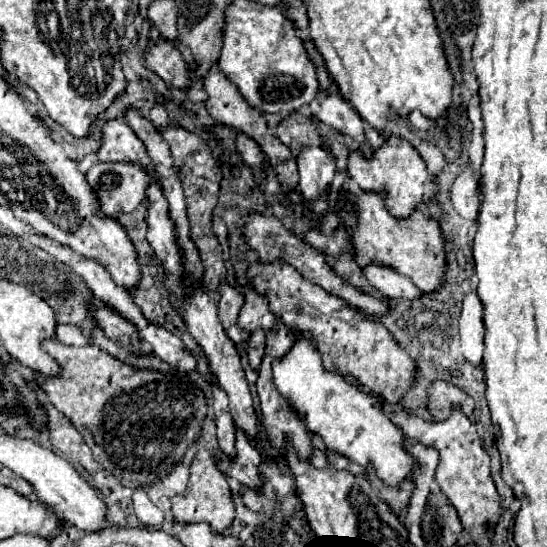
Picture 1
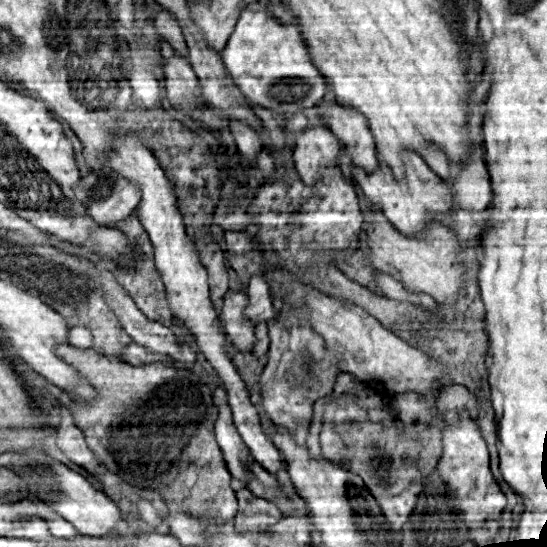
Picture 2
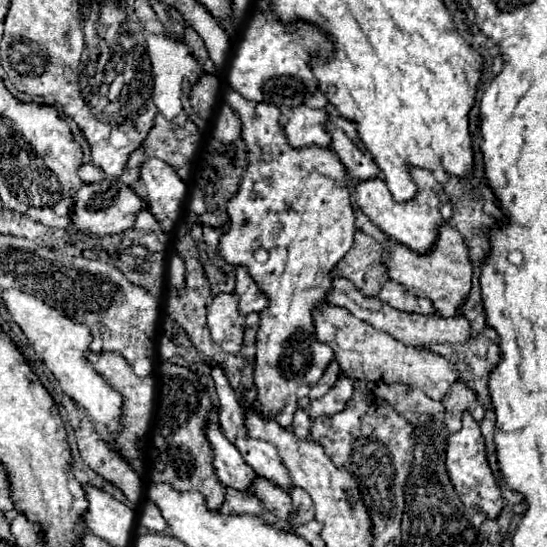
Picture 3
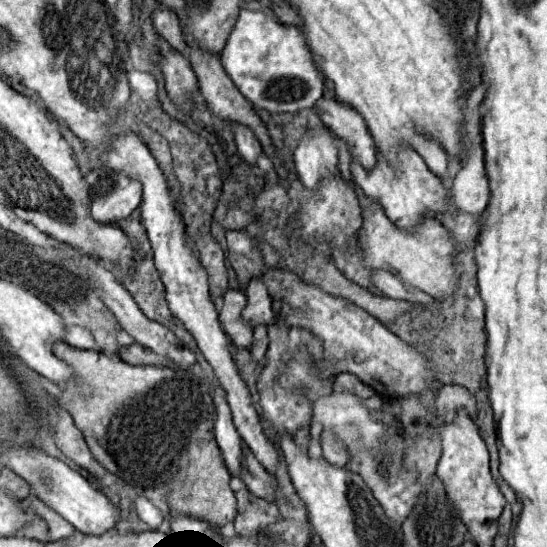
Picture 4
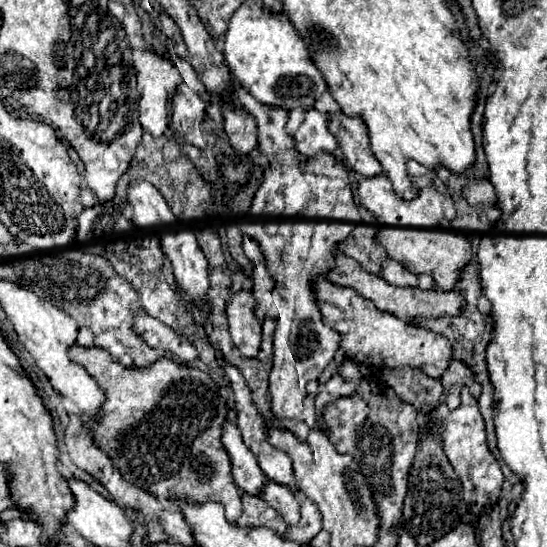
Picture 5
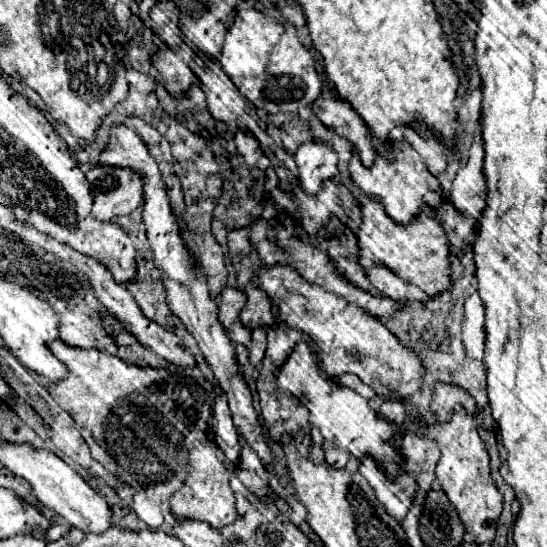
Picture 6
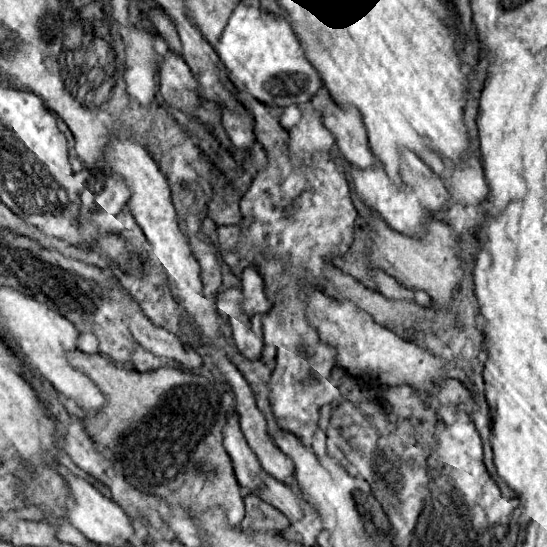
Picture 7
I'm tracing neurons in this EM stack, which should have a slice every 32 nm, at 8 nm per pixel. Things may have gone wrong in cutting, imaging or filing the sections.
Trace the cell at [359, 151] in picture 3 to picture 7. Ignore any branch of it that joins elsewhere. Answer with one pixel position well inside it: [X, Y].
[351, 136]

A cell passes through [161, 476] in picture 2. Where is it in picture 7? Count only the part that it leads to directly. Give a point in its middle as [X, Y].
[162, 430]

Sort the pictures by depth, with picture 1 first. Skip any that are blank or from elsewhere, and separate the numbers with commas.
1, 6, 4, 2, 7, 5, 3

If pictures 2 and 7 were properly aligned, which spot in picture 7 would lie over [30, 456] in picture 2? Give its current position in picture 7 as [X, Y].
[37, 462]

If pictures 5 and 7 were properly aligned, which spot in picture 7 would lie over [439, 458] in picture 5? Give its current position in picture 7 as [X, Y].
[451, 484]

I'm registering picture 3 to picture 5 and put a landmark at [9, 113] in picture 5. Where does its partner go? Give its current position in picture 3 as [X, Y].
[13, 93]

